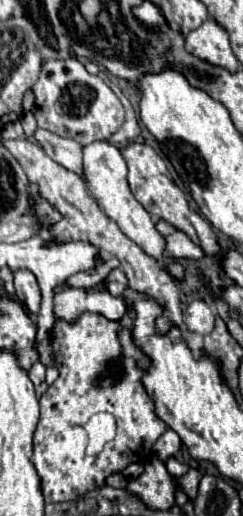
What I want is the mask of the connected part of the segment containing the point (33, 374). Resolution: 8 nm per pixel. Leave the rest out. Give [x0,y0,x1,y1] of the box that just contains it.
[29,360,45,386]

